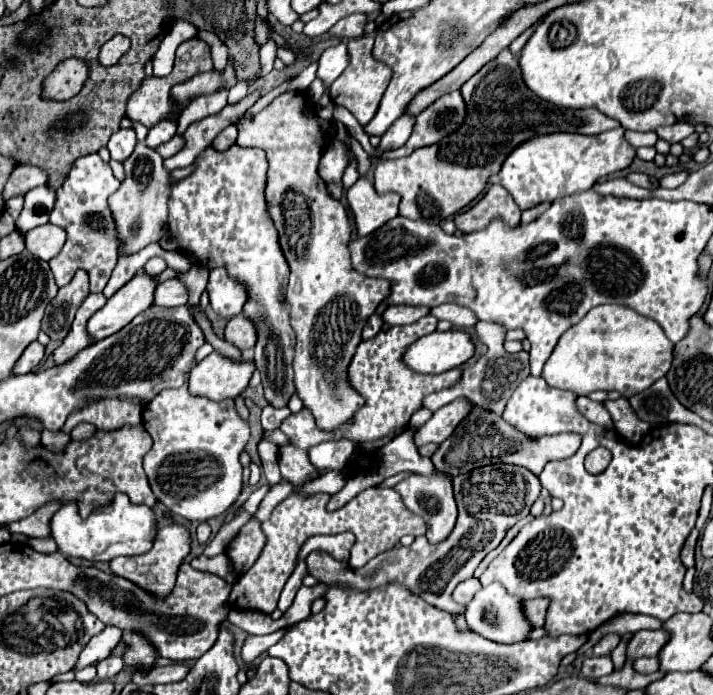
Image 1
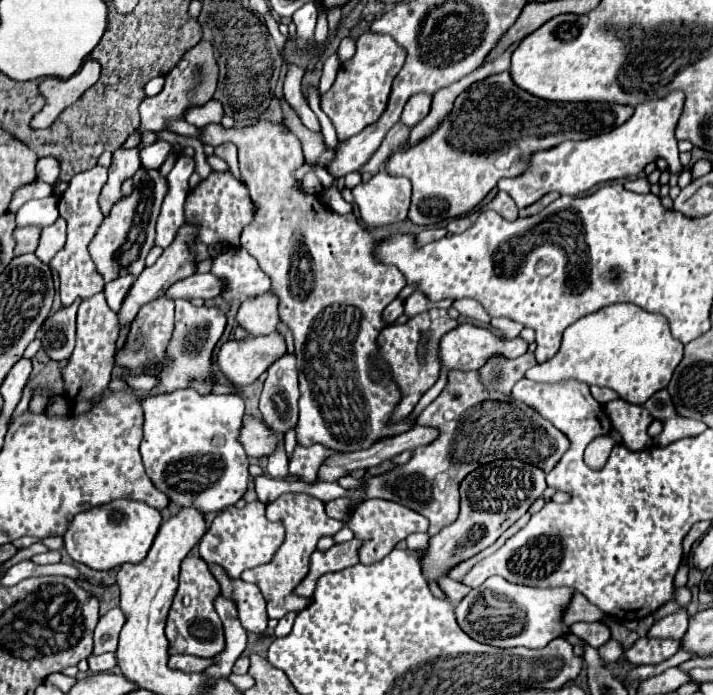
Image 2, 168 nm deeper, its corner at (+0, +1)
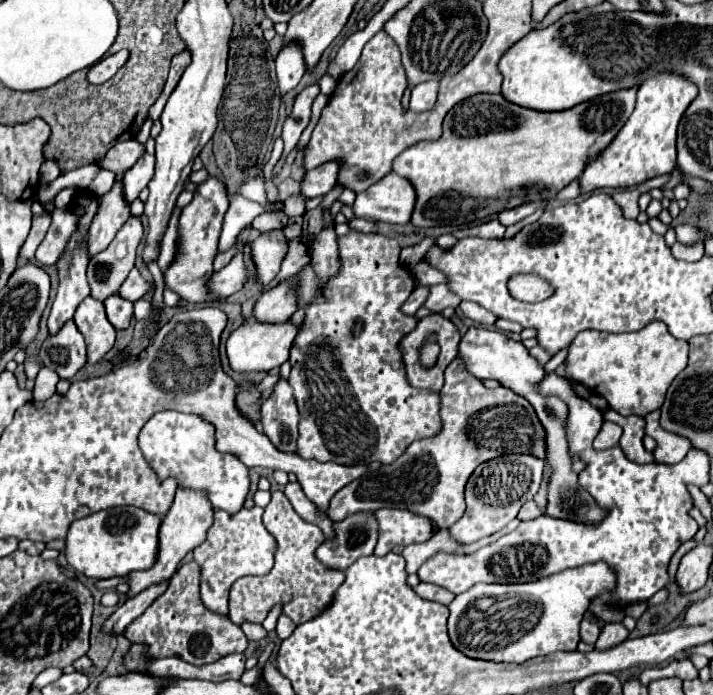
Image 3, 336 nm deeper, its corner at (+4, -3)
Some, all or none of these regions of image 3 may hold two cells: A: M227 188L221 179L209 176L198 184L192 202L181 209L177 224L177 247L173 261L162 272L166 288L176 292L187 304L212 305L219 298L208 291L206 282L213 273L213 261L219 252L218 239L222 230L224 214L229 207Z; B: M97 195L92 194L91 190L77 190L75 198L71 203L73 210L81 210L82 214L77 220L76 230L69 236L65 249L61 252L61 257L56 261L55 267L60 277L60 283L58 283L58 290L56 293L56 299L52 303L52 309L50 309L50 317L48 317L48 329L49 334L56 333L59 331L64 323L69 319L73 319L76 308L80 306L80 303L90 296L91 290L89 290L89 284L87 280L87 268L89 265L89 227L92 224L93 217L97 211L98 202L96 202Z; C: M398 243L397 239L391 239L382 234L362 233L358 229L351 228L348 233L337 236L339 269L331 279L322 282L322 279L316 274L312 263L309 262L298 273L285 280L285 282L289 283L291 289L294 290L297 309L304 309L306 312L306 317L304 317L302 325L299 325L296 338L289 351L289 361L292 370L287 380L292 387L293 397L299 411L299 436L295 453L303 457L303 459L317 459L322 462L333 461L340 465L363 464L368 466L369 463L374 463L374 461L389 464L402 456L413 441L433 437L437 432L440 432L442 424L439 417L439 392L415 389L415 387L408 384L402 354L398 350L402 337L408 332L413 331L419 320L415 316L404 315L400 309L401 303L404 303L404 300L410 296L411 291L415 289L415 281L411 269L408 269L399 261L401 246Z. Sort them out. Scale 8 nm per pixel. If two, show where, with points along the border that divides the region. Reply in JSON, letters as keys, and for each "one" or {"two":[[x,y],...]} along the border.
{"A":"one","B":"one","C":"one"}

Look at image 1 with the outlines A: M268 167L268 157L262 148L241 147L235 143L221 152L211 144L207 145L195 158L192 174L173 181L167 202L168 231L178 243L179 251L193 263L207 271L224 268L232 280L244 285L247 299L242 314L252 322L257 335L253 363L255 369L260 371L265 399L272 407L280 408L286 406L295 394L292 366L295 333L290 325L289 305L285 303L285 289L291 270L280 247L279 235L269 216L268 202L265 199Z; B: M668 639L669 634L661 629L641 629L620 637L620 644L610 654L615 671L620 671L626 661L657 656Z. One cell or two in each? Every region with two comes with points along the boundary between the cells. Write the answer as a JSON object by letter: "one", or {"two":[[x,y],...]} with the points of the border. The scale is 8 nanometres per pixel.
{"A":"one","B":{"two":[[633,633],[626,641],[624,657],[626,660]]}}

